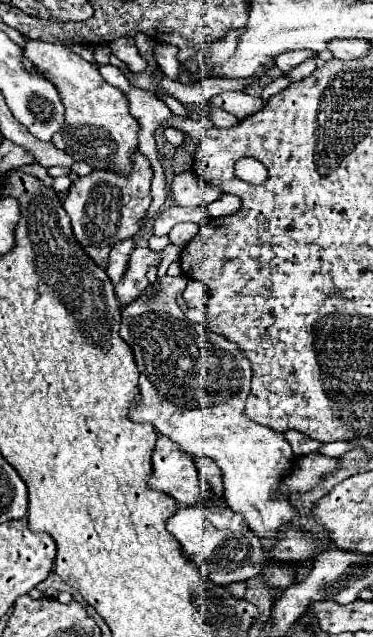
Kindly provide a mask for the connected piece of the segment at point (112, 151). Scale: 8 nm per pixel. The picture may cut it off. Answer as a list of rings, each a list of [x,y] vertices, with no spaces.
[[[25,38],[23,56],[55,86],[65,106],[65,122],[53,136],[53,146],[69,154],[73,160],[83,160],[95,170],[131,172],[131,154],[137,148],[137,120],[129,114],[127,98],[119,88],[105,82],[97,64],[73,54],[69,46]]]

